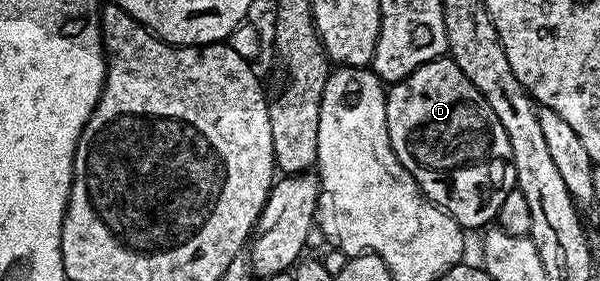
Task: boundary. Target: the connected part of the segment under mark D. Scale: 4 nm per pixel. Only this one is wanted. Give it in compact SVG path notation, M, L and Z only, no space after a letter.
M433 60L408 74L408 78L389 85L386 114L388 138L396 158L437 208L444 209L463 230L485 229L491 222L497 221L504 198L516 191L512 146L508 146L508 134L504 134L500 118L496 118L492 106L484 102L484 94L480 94L480 90L476 90L476 86L464 78L464 70L460 70L454 60Z

